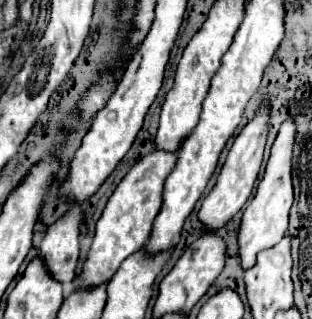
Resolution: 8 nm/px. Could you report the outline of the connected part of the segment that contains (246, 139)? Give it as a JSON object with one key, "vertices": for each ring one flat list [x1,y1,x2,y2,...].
{"vertices":[[264,94,260,100,260,106,256,108,254,118,242,128,242,132,236,136,226,162,220,170,218,182,212,188,212,192,206,196,206,200,202,202,202,208,198,212,198,218,206,224,208,230,216,230,220,226,224,226,250,198,252,188,258,180,260,174,260,166,262,166,262,158,264,158,264,146,266,146,266,134,268,134,268,124,270,124,270,112,272,112,272,102,270,102,270,94]]}

